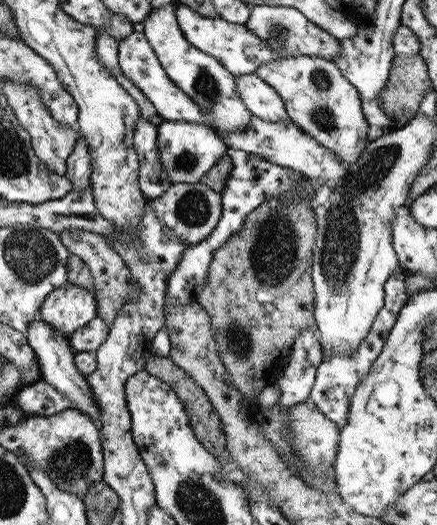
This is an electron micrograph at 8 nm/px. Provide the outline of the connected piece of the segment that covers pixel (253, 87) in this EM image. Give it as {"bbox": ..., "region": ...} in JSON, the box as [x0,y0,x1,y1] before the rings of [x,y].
{"bbox":[236,72,291,123],"region":[[[258,72],[236,76],[237,89],[251,115],[278,123],[291,121],[283,98]]]}

